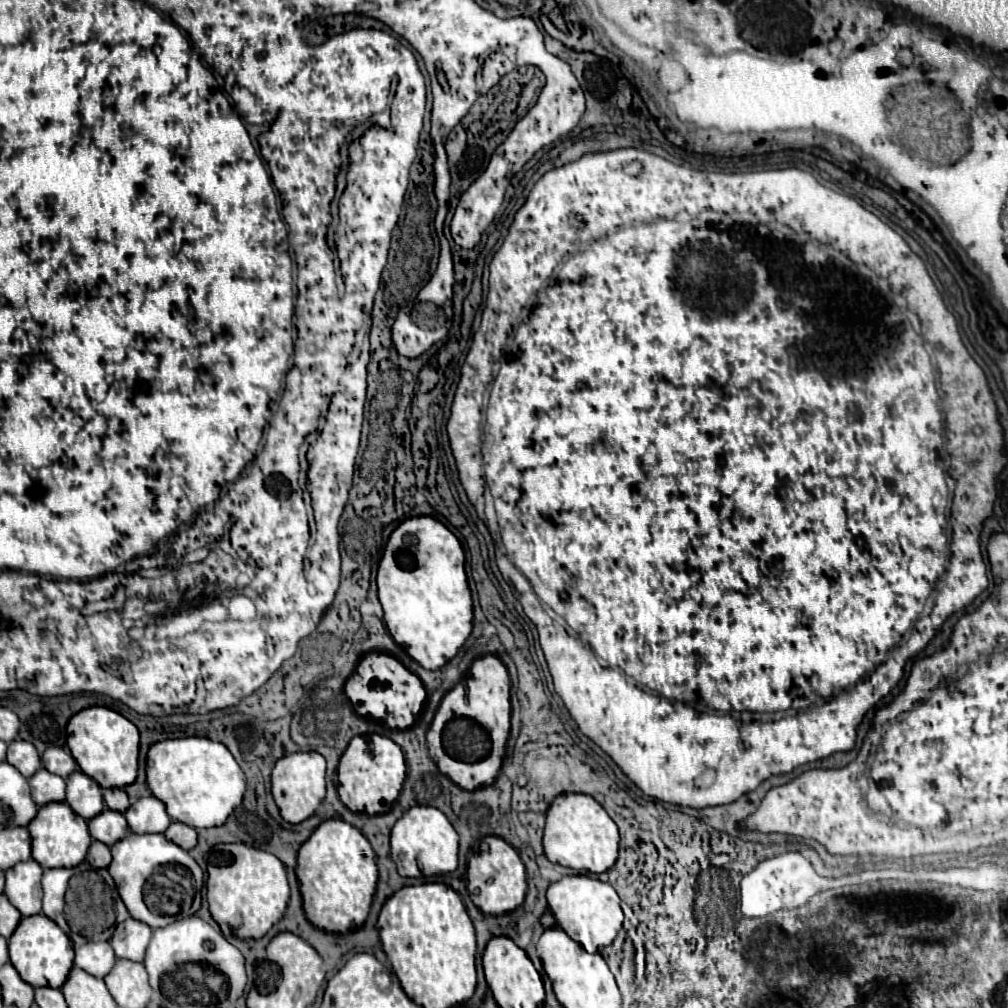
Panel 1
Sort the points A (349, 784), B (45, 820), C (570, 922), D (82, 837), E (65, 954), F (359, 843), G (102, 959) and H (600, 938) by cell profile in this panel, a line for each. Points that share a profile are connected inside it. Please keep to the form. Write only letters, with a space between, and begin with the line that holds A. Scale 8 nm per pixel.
A
B D
C H
E
F
G

